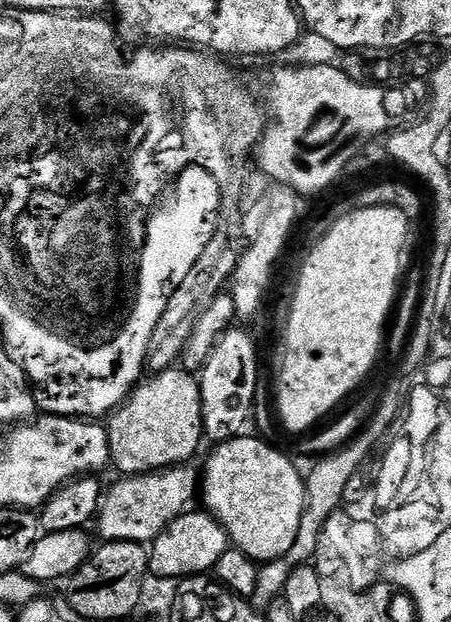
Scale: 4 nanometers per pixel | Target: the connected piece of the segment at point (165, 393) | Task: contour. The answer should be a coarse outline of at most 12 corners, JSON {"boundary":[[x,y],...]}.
{"boundary":[[144,378],[105,426],[120,476],[190,464],[200,380]]}

